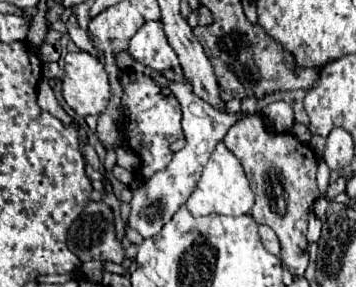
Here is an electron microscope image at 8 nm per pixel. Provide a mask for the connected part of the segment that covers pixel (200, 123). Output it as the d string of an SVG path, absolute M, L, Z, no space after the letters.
M189 81L177 83L175 87L171 87L171 91L179 99L181 109L183 109L183 131L185 131L187 145L173 155L173 161L169 163L169 167L165 171L155 173L149 181L143 183L143 187L133 189L131 213L129 213L127 225L131 229L135 229L137 233L141 233L143 239L149 239L149 237L157 235L161 231L161 227L187 201L187 197L195 189L195 183L201 177L201 171L203 171L203 167L205 167L211 151L225 137L227 129L235 123L235 115L227 115L223 111L217 111L209 103L205 103L203 99L199 99L197 95L193 95Z

